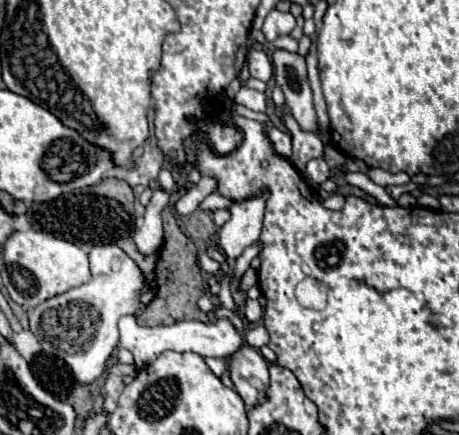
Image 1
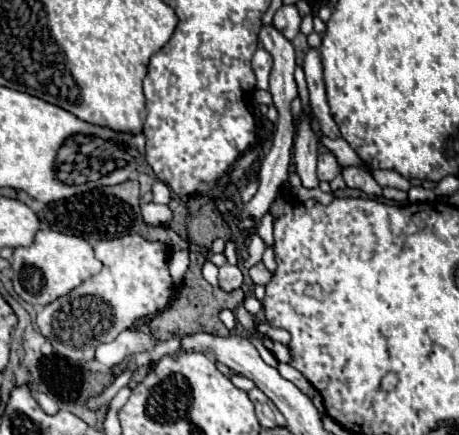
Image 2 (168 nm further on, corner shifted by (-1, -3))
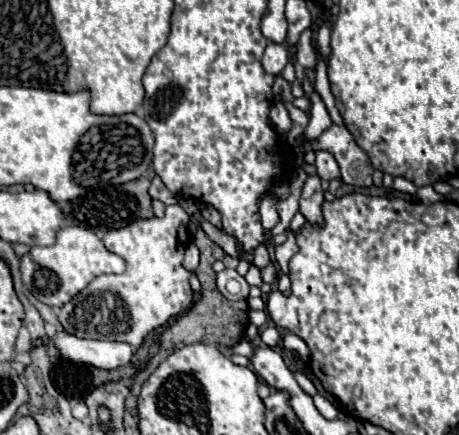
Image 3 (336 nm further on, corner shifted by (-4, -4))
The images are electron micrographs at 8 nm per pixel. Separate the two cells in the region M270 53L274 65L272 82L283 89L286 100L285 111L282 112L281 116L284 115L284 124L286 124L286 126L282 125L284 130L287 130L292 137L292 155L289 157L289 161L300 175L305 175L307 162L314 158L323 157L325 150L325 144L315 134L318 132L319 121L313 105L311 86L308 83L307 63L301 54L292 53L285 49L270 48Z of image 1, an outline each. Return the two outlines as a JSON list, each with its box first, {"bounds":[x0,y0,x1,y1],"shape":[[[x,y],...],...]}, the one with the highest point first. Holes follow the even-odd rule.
[{"bounds":[270,48,318,132],"shape":[[[270,48],[274,65],[273,84],[283,89],[285,112],[292,115],[301,131],[318,132],[318,118],[313,105],[313,93],[308,83],[307,63],[301,54]]]},{"bounds":[282,111,325,175],"shape":[[[285,111],[282,115],[284,115],[284,124],[286,124],[282,126],[292,137],[292,155],[289,161],[300,175],[305,175],[307,162],[324,156],[325,144],[315,133],[301,131],[300,125],[292,115]]]}]

